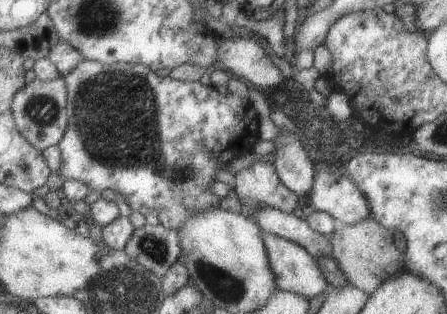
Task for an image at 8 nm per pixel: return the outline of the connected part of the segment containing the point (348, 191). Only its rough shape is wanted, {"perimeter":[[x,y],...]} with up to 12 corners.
{"perimeter":[[336,165],[314,172],[310,209],[338,224],[370,216],[365,197]]}

